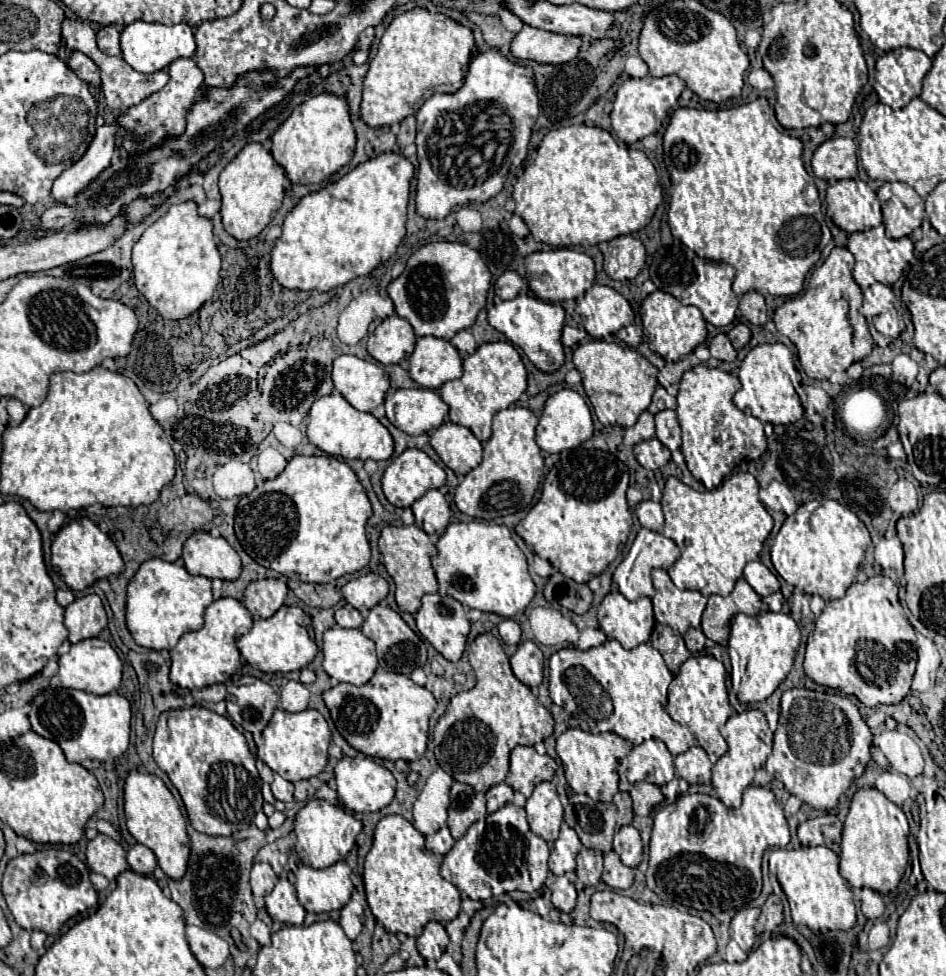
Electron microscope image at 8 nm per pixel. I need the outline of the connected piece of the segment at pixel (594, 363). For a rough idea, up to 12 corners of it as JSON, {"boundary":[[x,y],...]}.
{"boundary":[[604,340],[572,360],[604,426],[634,426],[658,370]]}

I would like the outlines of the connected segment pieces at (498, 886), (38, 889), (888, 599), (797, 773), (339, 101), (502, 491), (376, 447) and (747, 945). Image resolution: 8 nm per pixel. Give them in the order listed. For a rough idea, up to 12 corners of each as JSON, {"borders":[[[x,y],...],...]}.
{"borders":[[[510,804],[474,824],[440,876],[472,900],[536,892],[546,840]],[[62,848],[10,860],[2,892],[18,926],[58,934],[98,904]],[[888,576],[830,600],[804,672],[866,706],[898,704],[916,630]],[[790,688],[766,770],[814,810],[862,776],[848,696]],[[318,94],[272,136],[292,184],[320,184],[352,160],[344,98]],[[494,416],[456,506],[494,520],[532,502],[544,470],[538,416]],[[340,392],[316,400],[308,440],[340,458],[388,460],[390,432]],[[758,908],[738,910],[730,934],[744,952],[754,946]]]}

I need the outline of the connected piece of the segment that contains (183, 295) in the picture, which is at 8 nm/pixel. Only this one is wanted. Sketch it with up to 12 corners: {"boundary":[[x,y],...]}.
{"boundary":[[194,202],[132,248],[134,284],[164,320],[212,298],[220,252]]}

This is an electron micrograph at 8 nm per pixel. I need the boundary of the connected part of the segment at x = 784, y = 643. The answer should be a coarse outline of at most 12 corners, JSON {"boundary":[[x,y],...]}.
{"boundary":[[738,614],[728,654],[740,702],[768,698],[792,670],[790,614]]}

